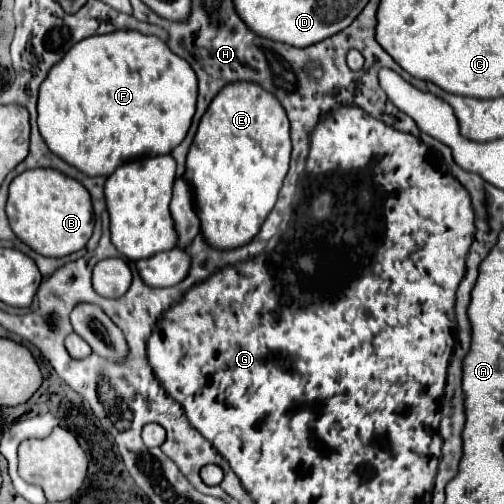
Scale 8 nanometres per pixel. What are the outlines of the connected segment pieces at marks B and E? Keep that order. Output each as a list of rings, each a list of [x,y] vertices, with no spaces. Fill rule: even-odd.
[[[30,169],[10,183],[6,213],[12,231],[44,257],[64,257],[86,247],[92,237],[92,199],[80,181],[56,169]]]
[[[236,81],[234,85],[226,85],[226,89],[214,97],[208,111],[200,119],[184,173],[184,179],[196,193],[200,229],[210,245],[216,249],[236,249],[254,239],[264,217],[272,211],[278,199],[278,191],[288,173],[290,151],[290,123],[286,111],[278,105],[278,99],[272,93],[266,93],[266,89],[254,85],[252,81]]]

